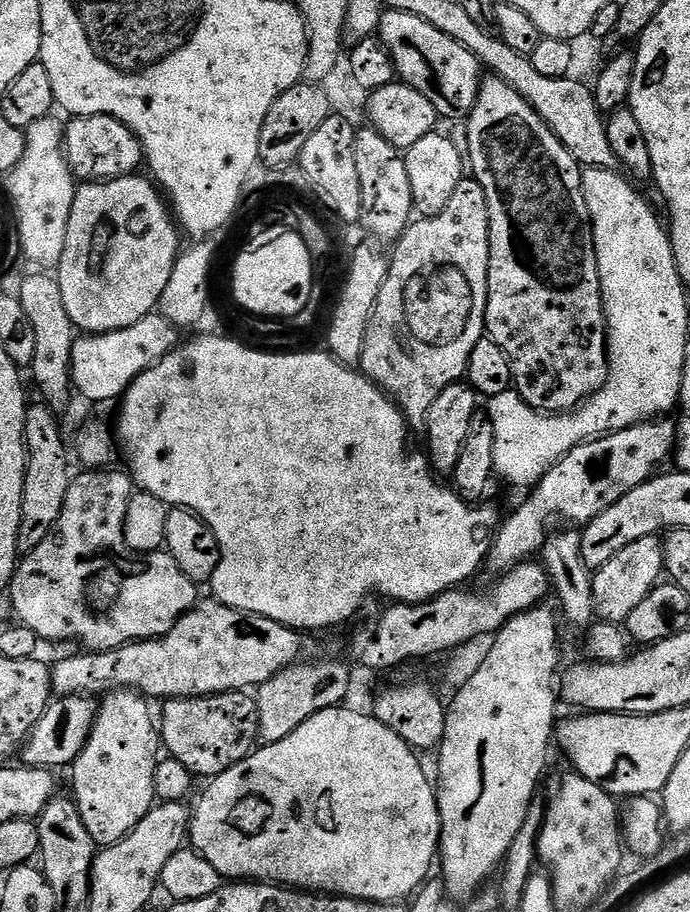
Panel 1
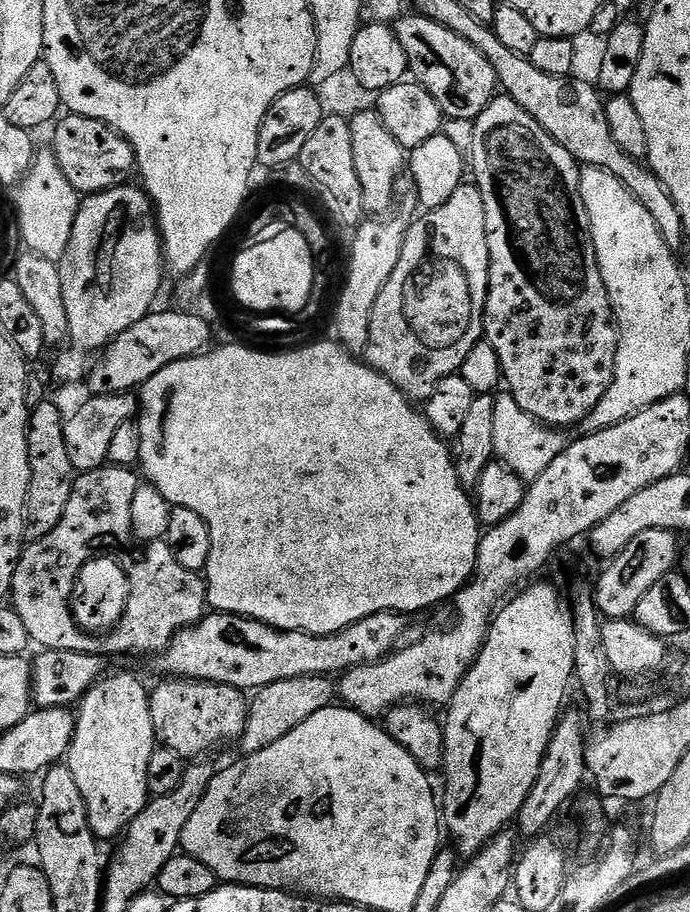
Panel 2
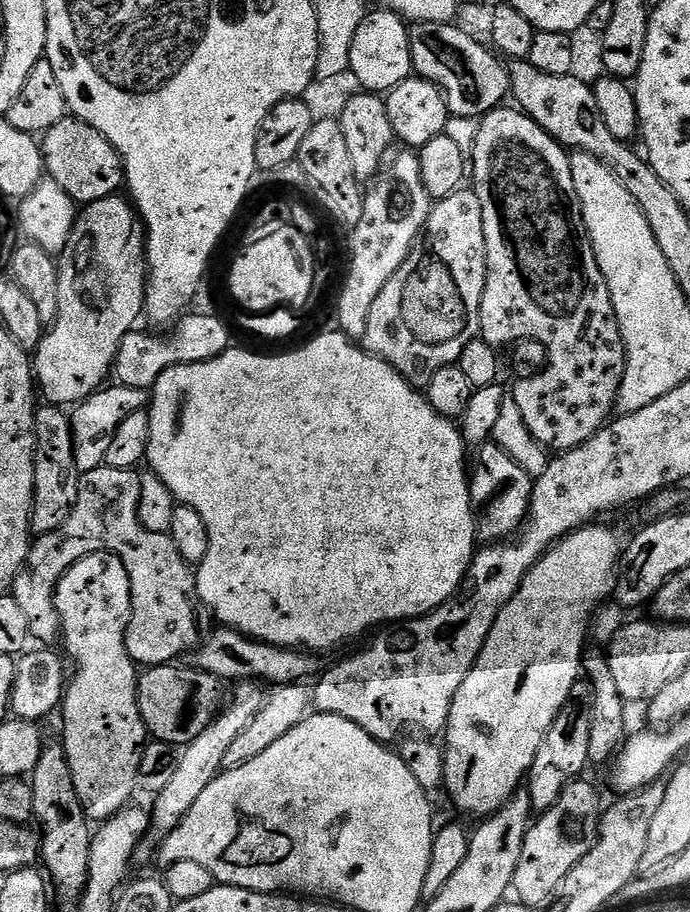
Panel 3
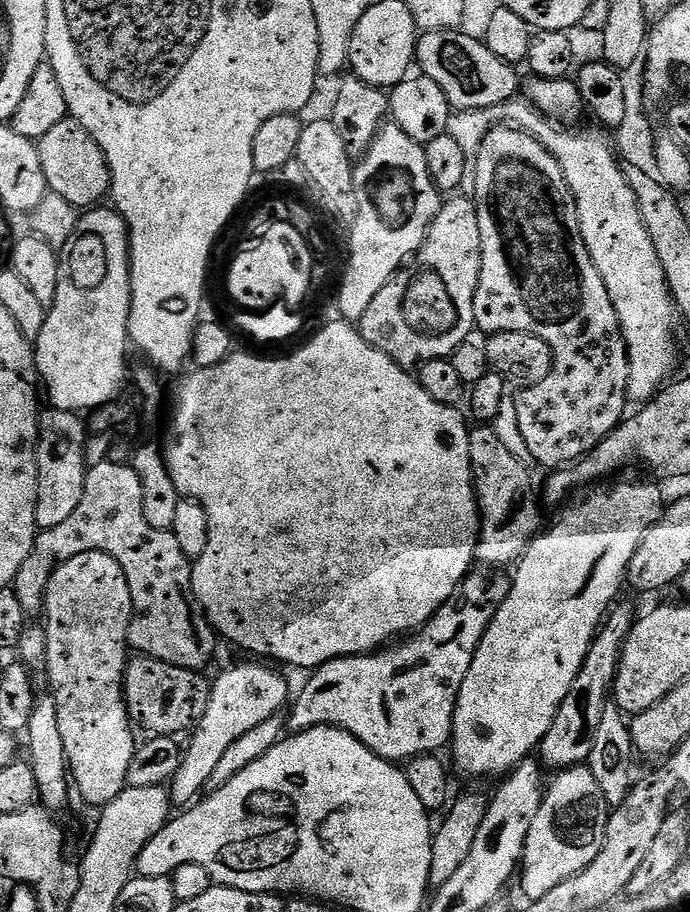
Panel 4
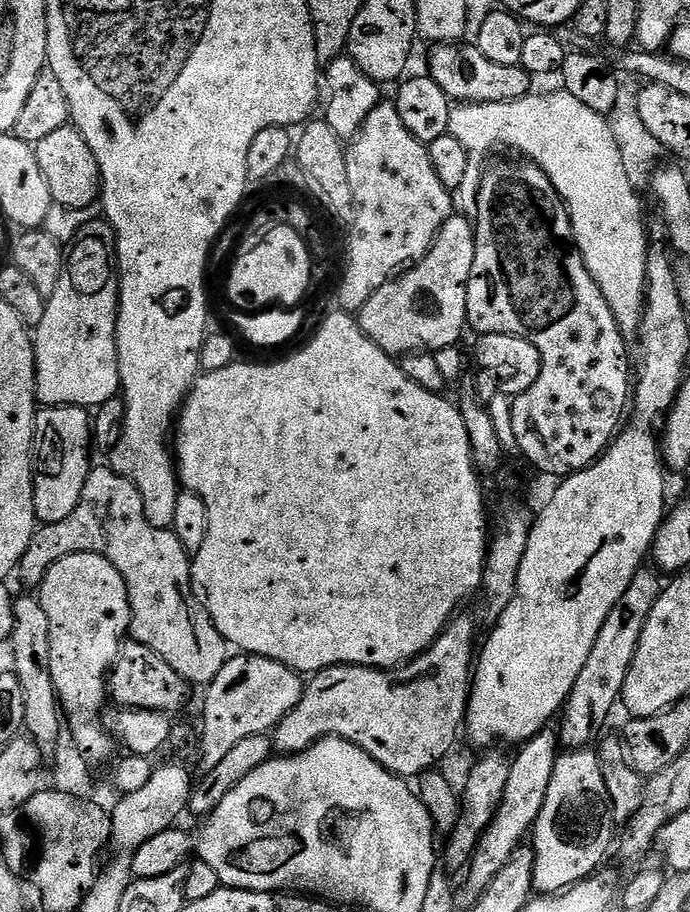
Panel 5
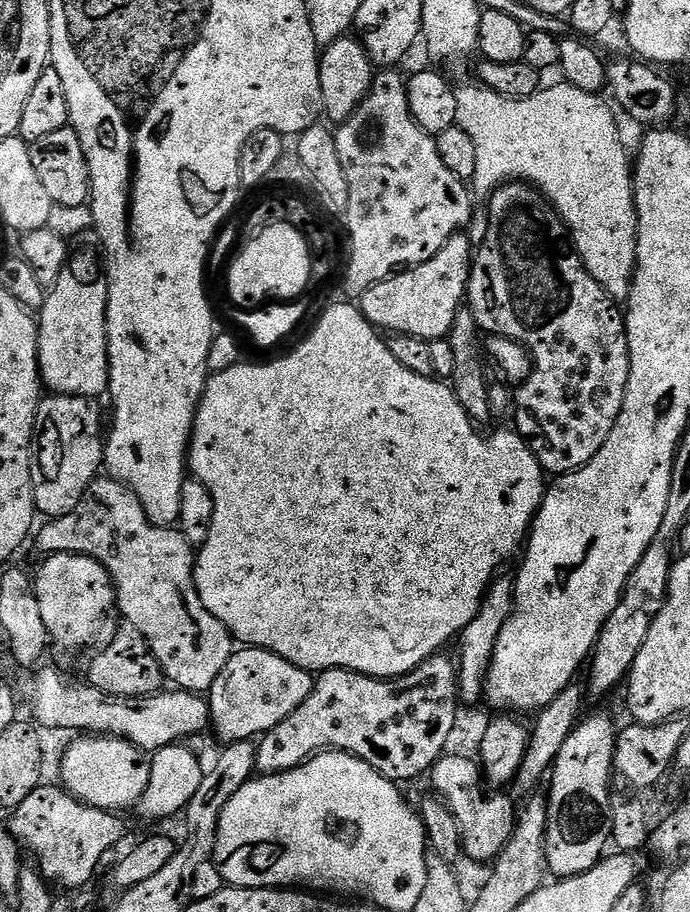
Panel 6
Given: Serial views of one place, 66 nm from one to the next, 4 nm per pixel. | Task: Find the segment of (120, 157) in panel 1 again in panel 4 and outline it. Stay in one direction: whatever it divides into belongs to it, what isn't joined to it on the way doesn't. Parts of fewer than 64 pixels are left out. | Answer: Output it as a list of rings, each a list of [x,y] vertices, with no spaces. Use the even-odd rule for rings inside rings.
[[[74,119],[58,122],[37,143],[38,158],[42,162],[42,174],[48,183],[48,191],[58,198],[66,198],[77,210],[87,210],[99,205],[100,200],[112,191],[110,166],[94,138]]]

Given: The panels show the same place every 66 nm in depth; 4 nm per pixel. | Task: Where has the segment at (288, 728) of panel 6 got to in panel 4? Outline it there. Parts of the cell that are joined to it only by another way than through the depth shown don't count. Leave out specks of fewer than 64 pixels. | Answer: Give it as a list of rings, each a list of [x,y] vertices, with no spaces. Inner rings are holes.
[[[480,571],[484,572],[469,572],[458,589],[459,598],[447,600],[423,628],[407,638],[362,656],[339,656],[315,669],[309,675],[312,677],[308,685],[301,690],[296,705],[295,700],[291,705],[292,714],[287,715],[287,727],[293,733],[308,732],[320,724],[342,728],[354,734],[374,755],[393,762],[407,762],[416,756],[439,753],[439,748],[443,744],[445,747],[452,739],[458,694],[462,690],[462,682],[466,682],[466,674],[470,674],[470,662],[474,662],[474,654],[479,650],[490,622],[512,589],[512,580],[507,571]]]

